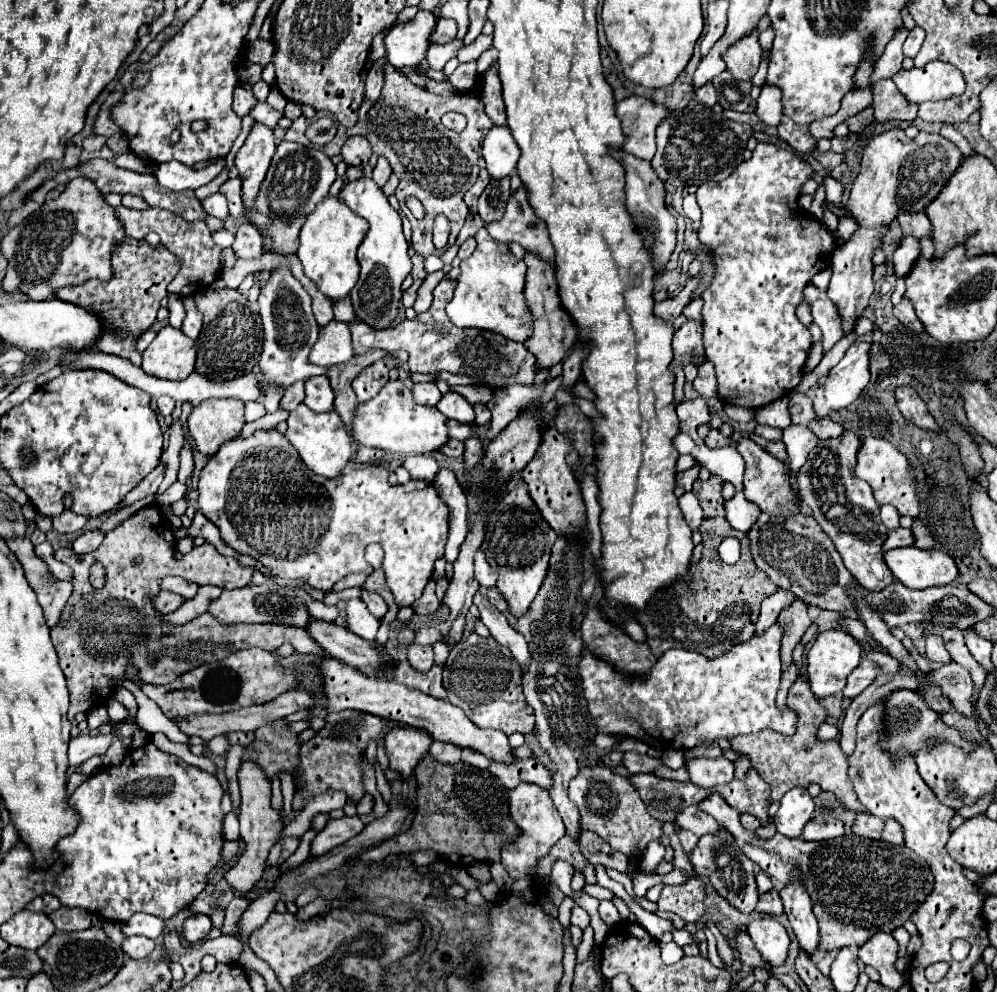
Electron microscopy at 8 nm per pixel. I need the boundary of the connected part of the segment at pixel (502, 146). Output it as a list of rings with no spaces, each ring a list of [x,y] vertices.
[[[493,126],[483,138],[481,146],[481,154],[487,162],[491,178],[503,180],[515,170],[519,160],[519,146],[515,144],[507,126]]]

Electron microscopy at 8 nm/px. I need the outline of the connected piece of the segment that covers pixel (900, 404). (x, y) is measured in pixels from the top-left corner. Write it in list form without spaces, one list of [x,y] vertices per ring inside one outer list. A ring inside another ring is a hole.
[[[899,386],[895,390],[895,398],[897,398],[897,408],[901,410],[901,414],[909,422],[917,424],[919,428],[931,430],[931,432],[939,430],[939,426],[937,426],[933,414],[929,412],[927,404],[923,402],[923,398],[911,386]]]

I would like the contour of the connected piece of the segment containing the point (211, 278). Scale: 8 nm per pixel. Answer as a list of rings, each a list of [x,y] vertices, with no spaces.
[[[117,206],[117,216],[125,224],[125,232],[131,238],[145,238],[149,232],[157,232],[161,236],[161,244],[179,256],[181,270],[169,284],[169,292],[179,296],[193,296],[205,288],[209,288],[221,274],[221,248],[213,242],[211,232],[193,232],[193,224],[185,222],[183,218],[175,216],[173,212],[159,210],[159,208],[147,208],[147,210],[133,210],[127,206]]]

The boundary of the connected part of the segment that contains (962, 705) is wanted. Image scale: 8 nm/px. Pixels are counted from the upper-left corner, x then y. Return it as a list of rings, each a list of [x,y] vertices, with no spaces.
[[[951,662],[947,666],[927,672],[927,676],[931,676],[931,680],[935,680],[935,684],[943,688],[943,692],[947,692],[951,704],[955,704],[959,712],[963,712],[965,716],[971,716],[971,720],[981,720],[973,710],[973,702],[971,702],[973,682],[971,682],[969,672],[963,666]]]

